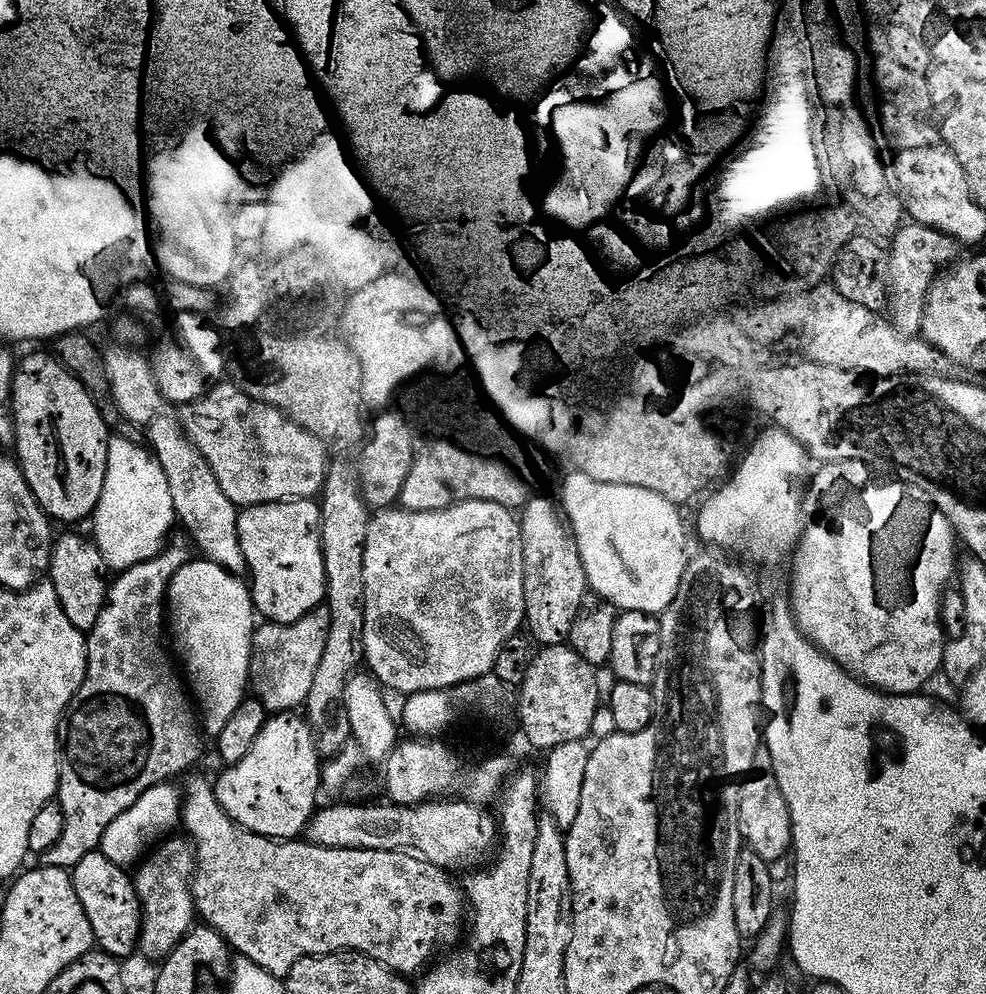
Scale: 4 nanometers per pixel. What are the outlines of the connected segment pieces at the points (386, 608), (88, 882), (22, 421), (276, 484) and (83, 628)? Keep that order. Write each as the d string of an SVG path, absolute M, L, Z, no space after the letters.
M463 500L457 504L452 504L448 508L442 510L430 510L429 512L409 512L407 508L397 507L395 510L380 510L369 519L368 529L366 530L366 546L364 547L364 581L366 582L366 598L364 599L364 659L366 668L369 673L385 689L399 692L401 694L409 694L416 691L434 690L435 688L452 687L455 684L466 682L470 679L476 679L480 675L491 673L494 666L494 658L498 654L498 650L502 646L502 642L506 642L506 638L517 635L519 624L525 623L524 618L524 567L522 566L522 538L520 537L520 521L514 515L513 509L504 507L498 502L490 502L489 500Z
M100 851L85 854L70 870L74 894L90 918L95 947L110 956L125 958L137 951L140 942L140 899L133 877L121 865L110 862Z
M51 351L48 352L28 352L24 357L16 360L16 369L14 370L14 378L12 379L12 421L14 422L14 456L18 461L21 470L24 472L26 482L30 486L30 490L34 494L34 498L38 502L38 506L42 506L42 510L47 514L49 520L59 522L61 520L64 526L72 526L75 520L87 521L89 517L95 513L96 503L102 494L102 486L106 482L106 458L108 457L108 442L110 429L106 421L102 418L102 414L98 410L98 406L94 406L94 398L90 398L90 394L86 390L86 386L82 382L78 382L78 378L74 378L74 374L70 374L70 370L66 370L66 366L62 366L62 362L56 359Z
M213 383L204 395L178 408L180 428L188 435L198 454L202 454L210 470L214 470L214 478L218 478L222 493L237 506L315 497L324 487L324 476L330 463L330 457L324 453L324 441L295 424L288 416L283 416L274 406L250 398L236 384L223 383Z
M64 530L52 541L52 553L48 559L47 583L54 586L54 594L58 594L58 602L62 606L62 614L74 622L74 626L82 633L92 631L94 622L98 622L98 614L108 599L110 569L104 563L95 539L79 536L76 530Z

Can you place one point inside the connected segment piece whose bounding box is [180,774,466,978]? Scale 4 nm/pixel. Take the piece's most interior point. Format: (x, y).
(273, 900)

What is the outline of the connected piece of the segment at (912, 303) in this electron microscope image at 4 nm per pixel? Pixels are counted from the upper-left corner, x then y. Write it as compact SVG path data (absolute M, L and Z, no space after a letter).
M901 223L899 231L890 242L891 295L894 303L890 308L890 320L902 336L914 336L920 332L924 317L924 301L933 280L945 266L957 259L958 245L955 240L925 224Z

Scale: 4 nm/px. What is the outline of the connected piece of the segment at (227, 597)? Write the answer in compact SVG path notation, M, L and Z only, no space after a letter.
M189 559L168 583L166 628L170 633L171 647L174 652L176 647L184 663L183 675L198 709L199 727L207 735L209 732L209 737L215 738L226 726L230 714L234 714L246 699L250 688L248 667L252 653L254 609L249 585L239 575L232 575L214 561L197 559Z

